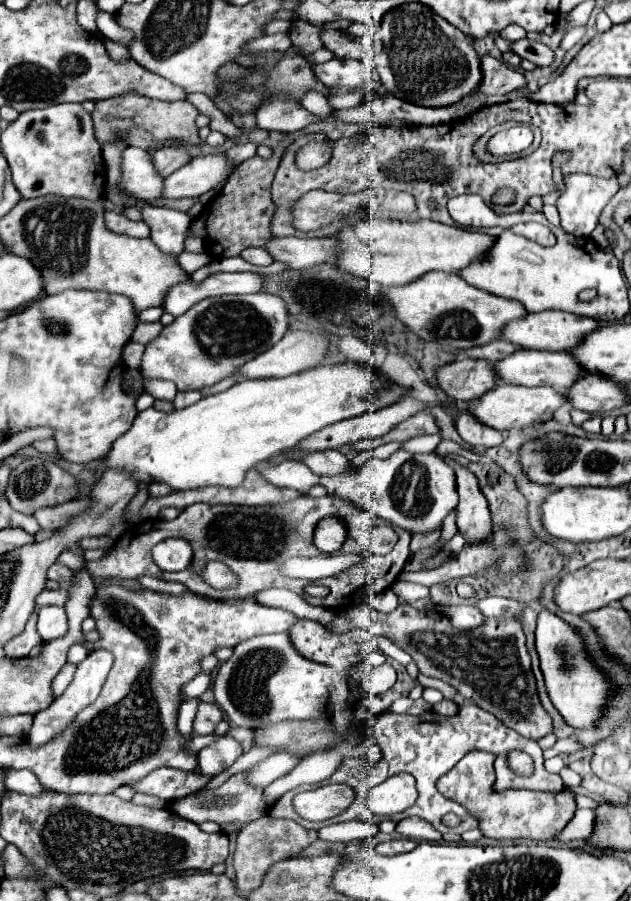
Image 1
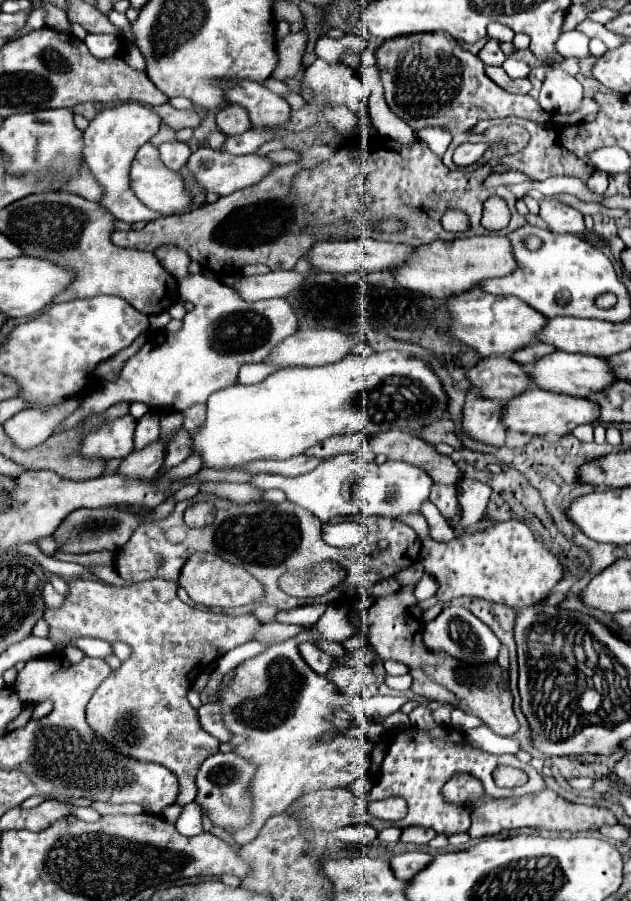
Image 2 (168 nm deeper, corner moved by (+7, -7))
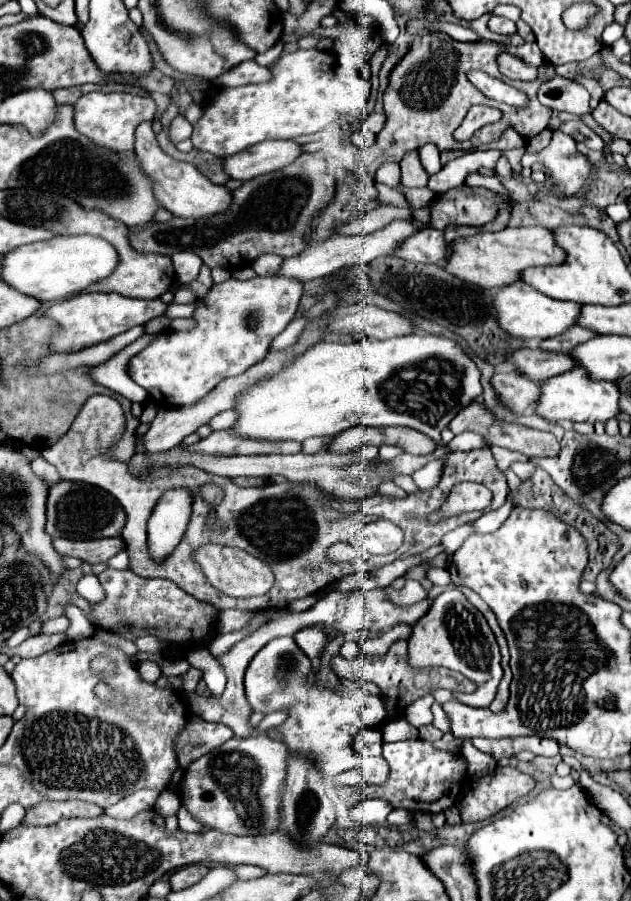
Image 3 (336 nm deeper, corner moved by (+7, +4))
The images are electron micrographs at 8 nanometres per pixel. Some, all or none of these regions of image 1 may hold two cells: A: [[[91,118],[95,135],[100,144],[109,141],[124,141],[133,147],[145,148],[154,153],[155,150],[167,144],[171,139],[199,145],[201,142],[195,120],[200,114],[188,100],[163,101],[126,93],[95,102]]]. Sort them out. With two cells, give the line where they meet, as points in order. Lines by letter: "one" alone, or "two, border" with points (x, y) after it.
A: one

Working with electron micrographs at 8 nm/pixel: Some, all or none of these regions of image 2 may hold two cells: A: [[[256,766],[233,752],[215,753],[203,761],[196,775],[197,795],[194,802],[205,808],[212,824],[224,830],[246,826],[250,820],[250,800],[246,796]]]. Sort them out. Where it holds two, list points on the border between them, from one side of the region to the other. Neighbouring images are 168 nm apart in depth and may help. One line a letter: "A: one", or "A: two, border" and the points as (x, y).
A: one

